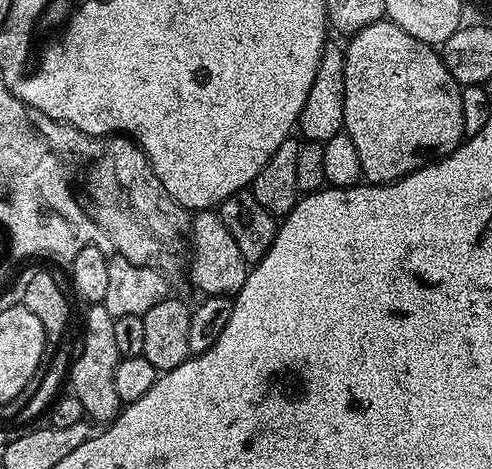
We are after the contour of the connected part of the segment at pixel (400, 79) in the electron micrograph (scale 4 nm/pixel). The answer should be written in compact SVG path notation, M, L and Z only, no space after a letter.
M386 19L357 31L345 45L345 115L343 128L357 146L363 181L372 185L389 185L413 171L440 161L463 144L465 134L461 119L461 86L449 75L440 50L421 39L413 39L409 31L401 31L397 23Z

